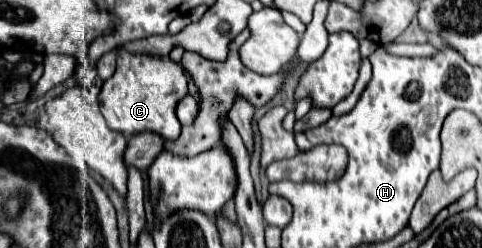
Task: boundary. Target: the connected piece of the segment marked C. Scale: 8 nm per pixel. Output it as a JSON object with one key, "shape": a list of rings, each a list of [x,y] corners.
{"shape":[[[118,50],[116,72],[110,76],[98,94],[100,114],[104,116],[110,130],[120,134],[154,132],[164,140],[176,140],[180,136],[180,122],[176,120],[176,102],[188,94],[188,80],[180,64],[146,54],[130,54]]]}

